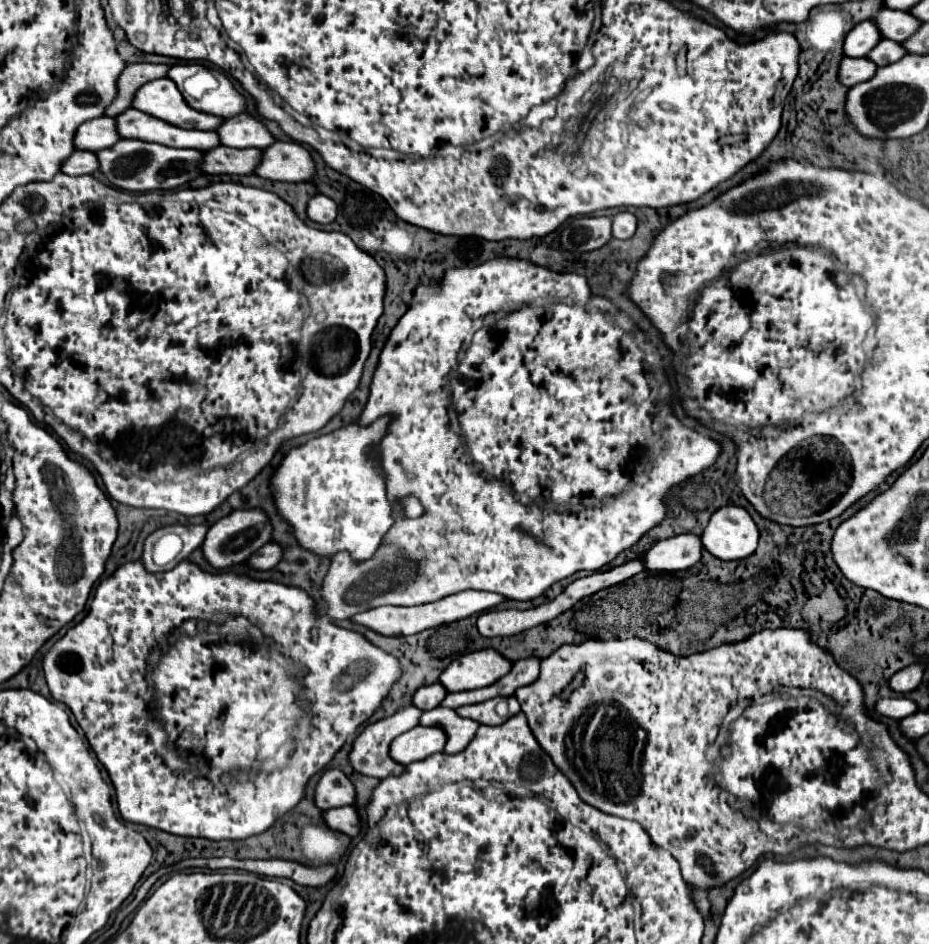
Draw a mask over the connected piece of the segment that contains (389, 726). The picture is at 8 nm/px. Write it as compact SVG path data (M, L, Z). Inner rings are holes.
M408 706L404 710L398 710L396 714L388 716L388 718L382 718L374 724L368 724L352 742L352 750L348 754L348 760L350 760L350 766L364 774L364 776L374 776L374 778L386 778L386 776L398 776L404 772L404 766L398 764L398 762L392 762L392 758L388 756L388 748L390 748L390 742L394 740L400 734L414 728L418 725L418 718L420 718L420 710L414 708L414 706Z

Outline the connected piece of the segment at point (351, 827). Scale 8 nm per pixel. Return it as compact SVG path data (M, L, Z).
M344 806L344 808L332 808L322 812L324 824L330 830L342 832L346 836L356 836L360 832L360 822L358 822L358 812L354 806Z

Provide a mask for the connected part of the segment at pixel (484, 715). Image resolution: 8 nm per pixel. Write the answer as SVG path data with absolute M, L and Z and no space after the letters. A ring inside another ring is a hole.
M508 696L508 698L492 698L472 706L462 706L456 712L458 716L470 718L484 726L500 726L520 712L520 704L514 696Z

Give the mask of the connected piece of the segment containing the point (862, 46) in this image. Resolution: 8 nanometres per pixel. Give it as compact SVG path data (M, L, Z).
M870 20L860 22L846 34L844 56L848 56L848 58L862 58L878 42L880 42L880 32L876 30L876 26Z

